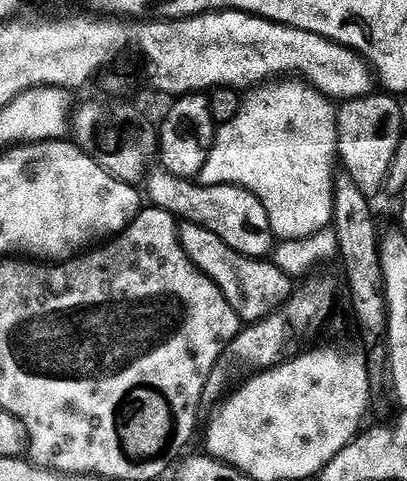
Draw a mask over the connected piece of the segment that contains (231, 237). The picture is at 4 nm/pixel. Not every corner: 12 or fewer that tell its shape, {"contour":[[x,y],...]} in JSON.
{"contour":[[162,166],[153,207],[201,225],[244,257],[276,237],[261,200],[236,184],[201,185]]}

